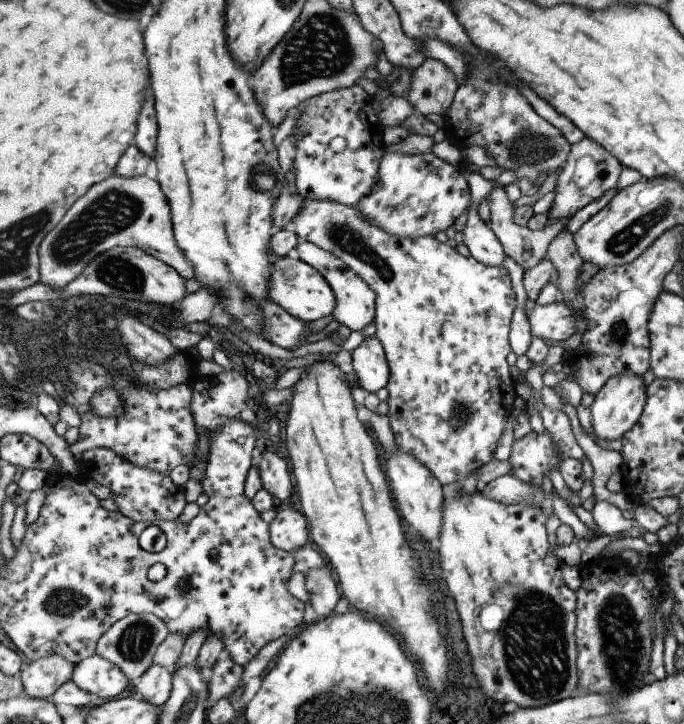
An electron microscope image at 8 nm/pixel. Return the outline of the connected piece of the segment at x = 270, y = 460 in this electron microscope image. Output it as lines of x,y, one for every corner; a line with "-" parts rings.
266,451
262,453
257,465
264,488
277,499
279,505
280,502
289,501
293,494
293,478
289,464
281,456

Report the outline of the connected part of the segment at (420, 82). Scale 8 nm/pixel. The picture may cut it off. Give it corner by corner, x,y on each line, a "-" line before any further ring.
435,58
427,59
413,72
408,102
425,116
444,115
451,108
459,88
456,75
445,62

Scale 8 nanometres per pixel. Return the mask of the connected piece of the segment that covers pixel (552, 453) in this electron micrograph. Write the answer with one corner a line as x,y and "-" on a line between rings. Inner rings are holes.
535,431
515,440
511,470
517,478
523,482
541,486
543,478
551,476
552,470
557,474
563,464
563,458
557,452
557,446
553,442
551,432

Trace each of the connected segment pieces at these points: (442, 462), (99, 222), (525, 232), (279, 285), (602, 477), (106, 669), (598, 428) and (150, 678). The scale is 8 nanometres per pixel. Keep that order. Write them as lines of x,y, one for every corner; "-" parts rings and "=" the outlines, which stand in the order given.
305,199
305,206
295,218
291,227
299,236
299,243
313,242
329,252
333,252
349,264
377,294
375,322
375,336
386,347
387,360
391,365
391,380
386,387
389,396
387,398
389,412
388,418
391,418
391,428
401,452
409,452
415,458
419,458
433,472
433,474
443,484
453,484
453,482
464,482
474,472
477,472
486,464
494,461
495,450
499,448
499,440
505,434
505,424
511,418
511,411
514,408
515,383
511,376
511,364
508,362
508,356
511,354
511,344
509,344
509,332
511,332
511,322
513,322
513,312
517,308
517,298
513,290
511,276
507,268
503,266
485,266
479,260
463,254
453,248
452,245
439,242
434,236
425,236
425,238
395,238
387,230
383,230
377,224
371,224
367,218
361,216
358,207
347,206
343,203
333,202
333,200
309,200
=
116,172
95,184
66,212
63,220
47,234
39,250
41,283
65,290
99,254
118,246
135,247
161,258
183,278
196,279
195,268
175,238
174,219
167,195
158,180
149,176
123,178
=
496,186
492,188
489,195
490,206
490,227
498,234
499,240
503,243
507,256
512,258
524,270
535,268
544,258
548,256
548,248
551,242
561,234
569,220
559,220
557,224
549,226
545,224
542,230
531,230
527,226
519,226
513,222
513,204
507,196
505,186
=
278,257
274,265
271,282
269,282
269,298
271,300
303,322
319,320
329,314
333,315
333,310
337,306
334,287
317,268
304,260
289,257
=
568,403
565,406
565,412
575,422
573,424
573,432
575,432
577,442
579,442
579,446
583,448
592,464
594,472
592,483
594,484
595,500
613,502
621,510
634,510
634,503
622,499
620,494
611,492
607,488
611,476
624,471
625,462
622,453
601,448
591,435
585,433
585,430
581,428
581,424
579,424
579,416
577,416
577,408
575,406
=
97,653
75,666
71,680
83,690
96,694
103,700
113,700
121,696
130,684
122,668
=
621,374
607,380
607,384
596,394
591,406
592,427
597,438
611,442
619,440
639,422
639,414
645,404
645,386
639,374
=
153,664
134,686
137,696
153,706
163,707
174,689
174,674
164,666

